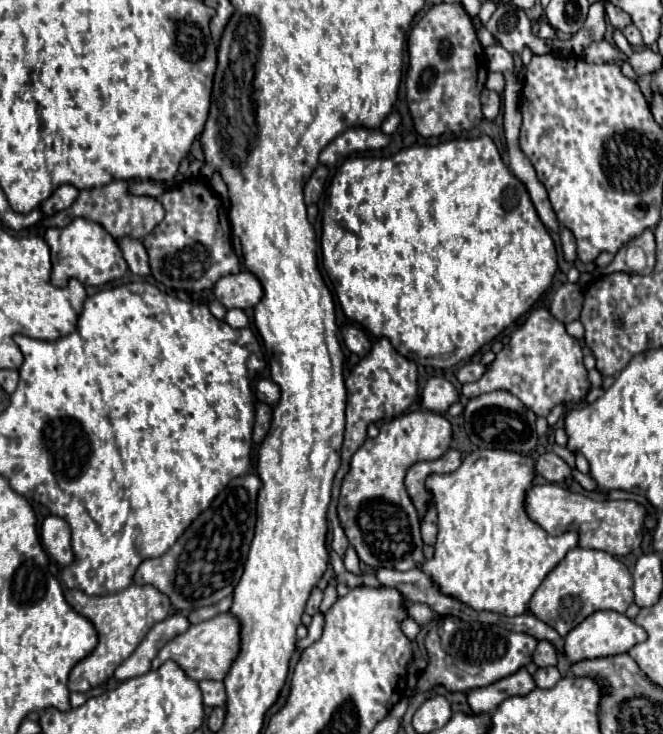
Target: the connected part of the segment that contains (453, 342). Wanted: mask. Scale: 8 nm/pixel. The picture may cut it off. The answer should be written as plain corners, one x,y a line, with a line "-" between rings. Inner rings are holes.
480,135
476,139
450,139
434,147
412,145
386,158
346,159
332,181
332,189
328,189
328,205
324,212
320,247
324,253
324,269
332,279
334,291
346,317
360,323
376,337
388,337
394,349
412,361
436,355
456,355
456,363
468,361
468,357
472,357
484,343
492,341
506,327
514,325
516,319
522,317
540,299
540,295
550,287
552,277
558,269
554,241
546,231
544,223
540,221
532,201
528,203
528,191
524,183
514,177
514,173
502,161
494,141
488,135

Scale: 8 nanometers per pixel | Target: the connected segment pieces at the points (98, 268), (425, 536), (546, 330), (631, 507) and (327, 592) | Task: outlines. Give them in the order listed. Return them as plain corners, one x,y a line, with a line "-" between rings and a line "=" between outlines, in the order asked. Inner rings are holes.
74,219
62,229
48,229
44,239
50,245
52,283
56,287
66,287
70,279
78,279
84,285
104,285
120,279
128,269
116,239
102,225
88,219
=
430,505
426,517
422,519
422,541
424,541
426,545
434,545
434,543
436,543
436,533
438,533
436,521
438,521
436,509
=
534,309
528,315
524,327
516,329
508,345
494,357
490,365
486,365
486,375
474,383
464,383
460,391
464,397
474,399
482,393
498,389
516,395
530,411
536,413
536,417
548,417
554,405
584,399
590,389
590,381
578,339
570,337
564,323
554,319
550,311
=
556,483
536,485
526,495
526,511
550,535
562,535
570,529
580,531
580,547
606,551
614,557
628,555
634,547
640,547
644,537
646,507
636,501
604,501
592,499
582,493
572,493
=
330,583
330,585
324,589
324,599
322,599
322,605
320,605
322,613
326,613
326,611
328,611
328,609
334,605
336,597
338,597
338,593
336,593
336,587

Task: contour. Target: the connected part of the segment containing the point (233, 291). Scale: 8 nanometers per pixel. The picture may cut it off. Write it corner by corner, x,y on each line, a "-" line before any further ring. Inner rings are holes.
242,271
218,279
214,287
214,295
226,309
232,307
252,309
258,303
258,299
262,299
262,285
258,283
258,279
254,279
254,275

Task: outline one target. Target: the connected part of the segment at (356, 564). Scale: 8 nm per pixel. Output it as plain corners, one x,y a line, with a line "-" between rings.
348,547
348,549
346,549
344,565
346,565
348,571
352,571
352,573
360,573
360,561
358,561
358,555
356,555
354,547

